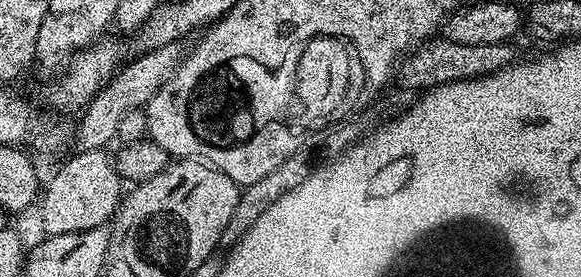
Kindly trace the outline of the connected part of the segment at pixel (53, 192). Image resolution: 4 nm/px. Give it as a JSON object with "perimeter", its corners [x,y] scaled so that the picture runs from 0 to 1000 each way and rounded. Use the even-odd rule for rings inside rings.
{"perimeter":[[[143,538],[129,556],[129,567],[115,563],[115,581],[95,617],[93,643],[81,668],[77,657],[69,711],[72,812],[86,848],[181,816],[201,769],[213,708],[210,635],[203,625],[198,570],[191,556],[188,567],[182,538]]]}

